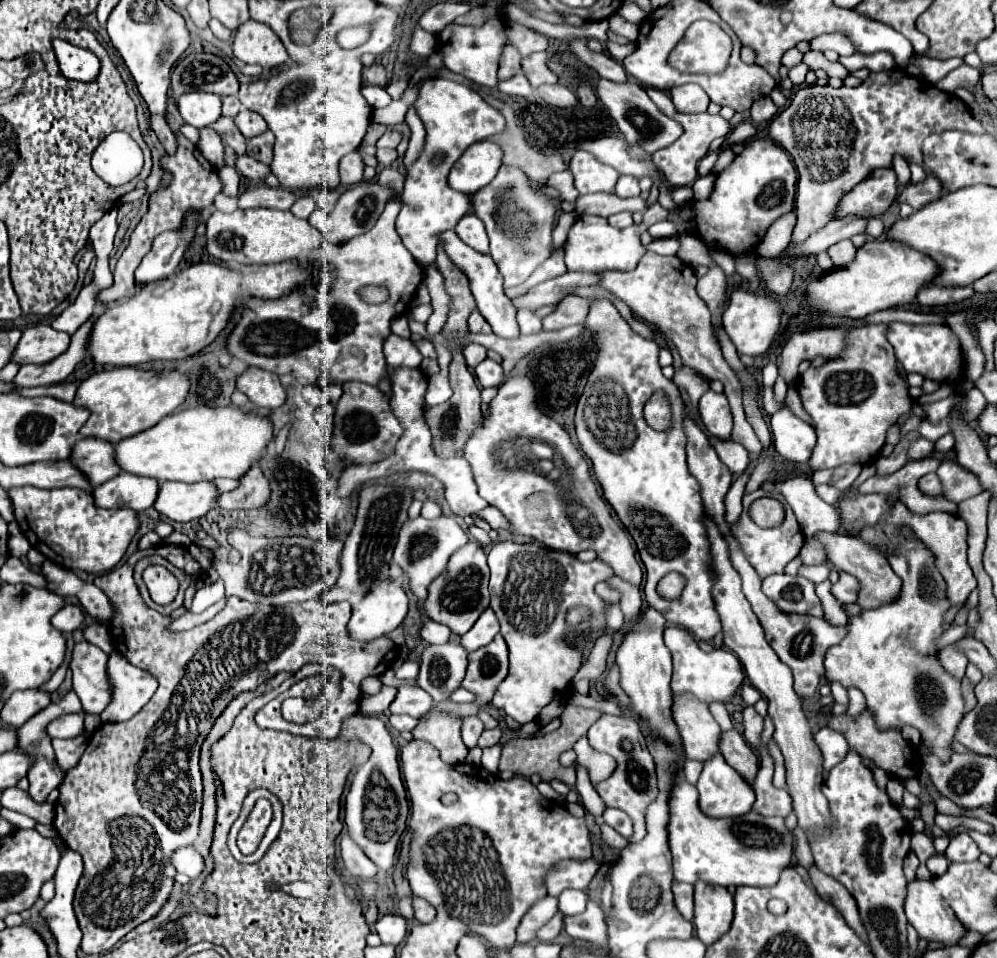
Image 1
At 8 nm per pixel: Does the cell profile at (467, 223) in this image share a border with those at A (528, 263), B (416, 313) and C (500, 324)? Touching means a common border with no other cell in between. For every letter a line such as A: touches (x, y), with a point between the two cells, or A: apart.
A: touches (484, 228)
B: apart
C: touches (469, 245)

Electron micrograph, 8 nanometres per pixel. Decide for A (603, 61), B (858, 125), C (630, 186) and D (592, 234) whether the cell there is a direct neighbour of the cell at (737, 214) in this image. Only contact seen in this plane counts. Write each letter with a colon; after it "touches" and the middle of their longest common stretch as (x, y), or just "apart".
A: apart
B: touches (793, 165)
C: apart
D: touches (684, 220)

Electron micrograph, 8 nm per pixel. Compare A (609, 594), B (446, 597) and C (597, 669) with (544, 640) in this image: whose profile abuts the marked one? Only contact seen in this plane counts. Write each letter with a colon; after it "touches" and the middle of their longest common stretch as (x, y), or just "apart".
A: touches (597, 593)
B: touches (488, 579)
C: touches (580, 667)

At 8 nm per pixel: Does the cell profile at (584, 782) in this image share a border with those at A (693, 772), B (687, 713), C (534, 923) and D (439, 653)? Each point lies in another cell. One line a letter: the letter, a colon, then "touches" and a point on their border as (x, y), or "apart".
A: apart
B: apart
C: apart
D: apart

